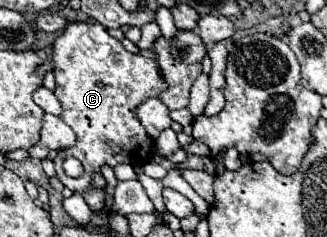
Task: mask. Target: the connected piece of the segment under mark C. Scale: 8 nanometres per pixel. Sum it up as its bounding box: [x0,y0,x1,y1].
[52,22,168,212]

